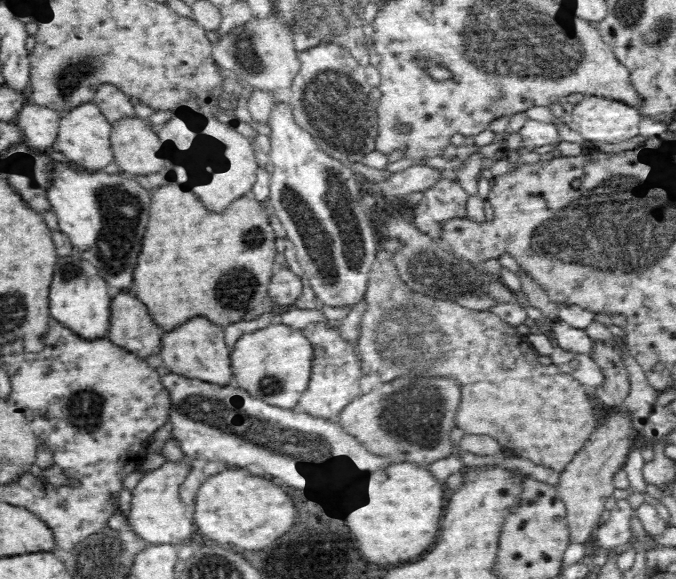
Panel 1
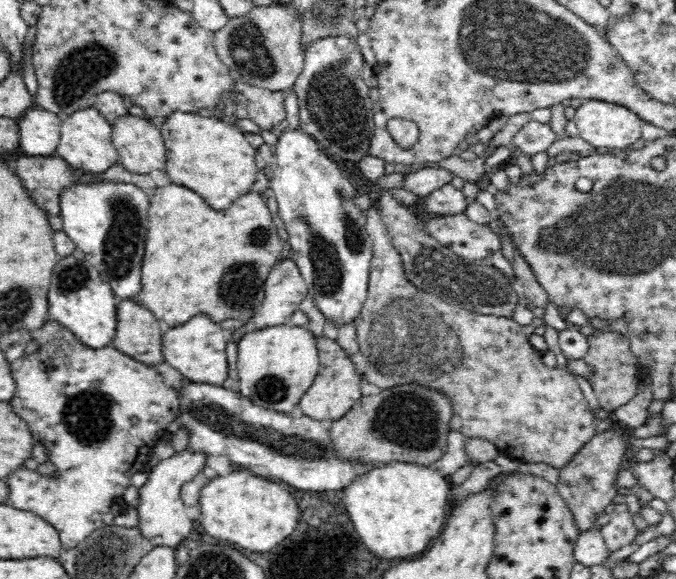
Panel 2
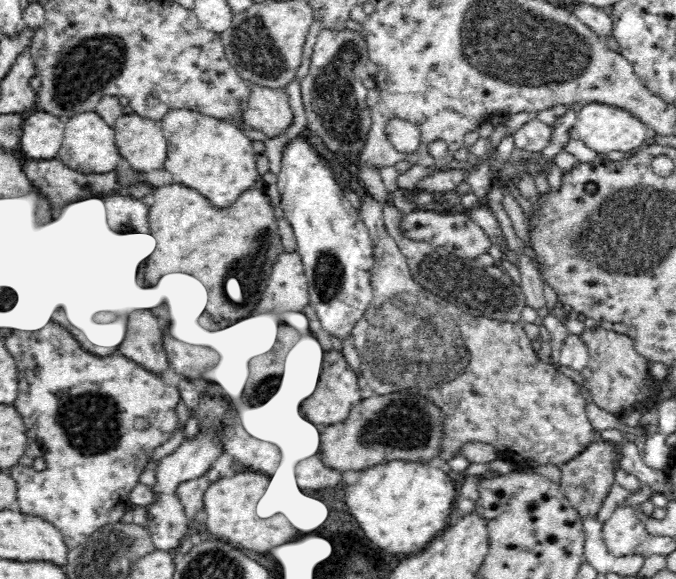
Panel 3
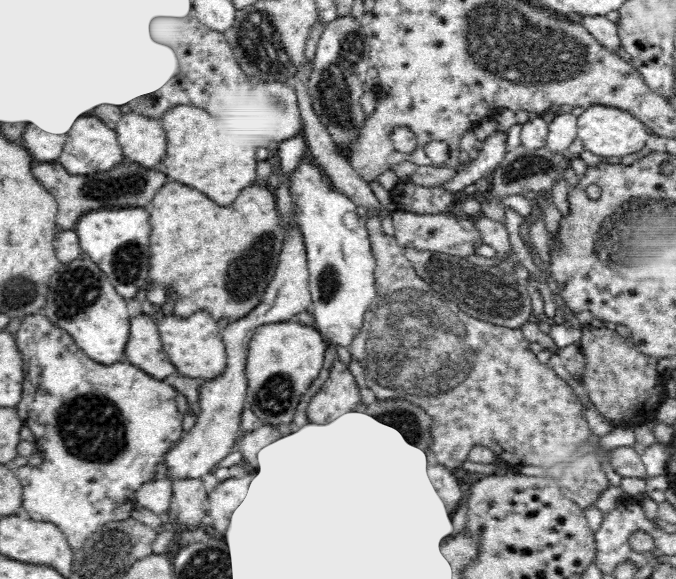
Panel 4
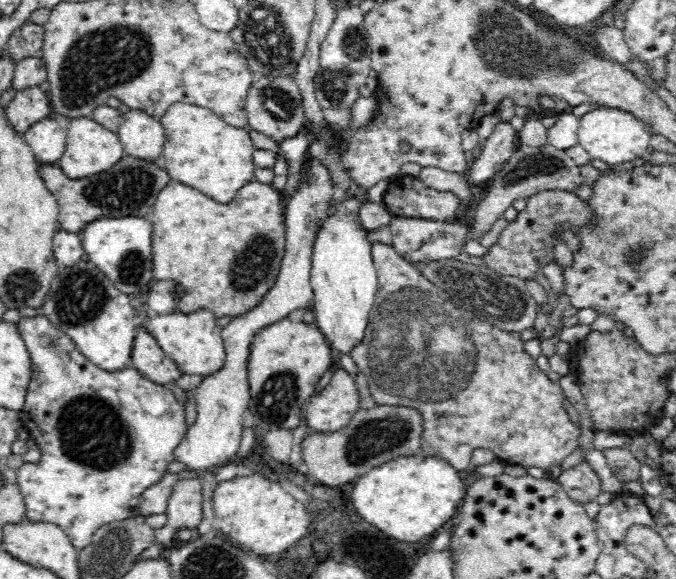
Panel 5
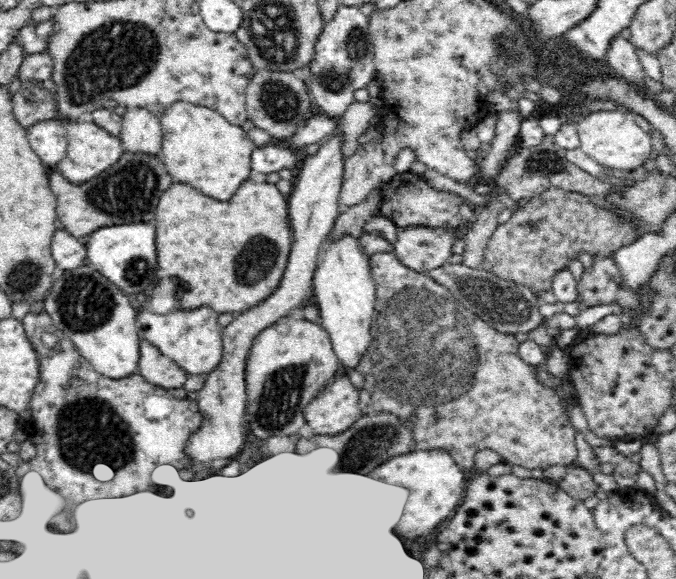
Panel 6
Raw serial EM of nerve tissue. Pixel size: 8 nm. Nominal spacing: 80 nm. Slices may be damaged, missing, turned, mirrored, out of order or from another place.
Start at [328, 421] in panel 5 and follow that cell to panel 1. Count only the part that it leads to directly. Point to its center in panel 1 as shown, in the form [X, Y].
[334, 381]

